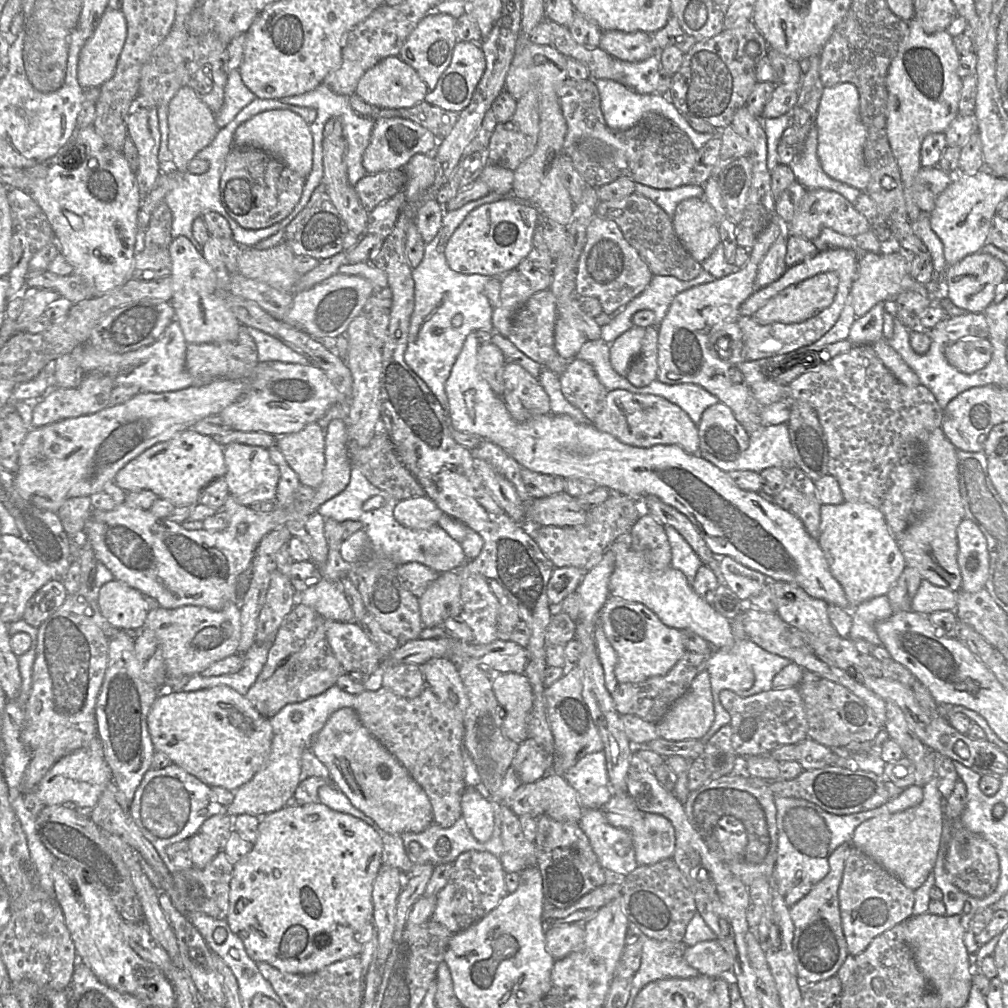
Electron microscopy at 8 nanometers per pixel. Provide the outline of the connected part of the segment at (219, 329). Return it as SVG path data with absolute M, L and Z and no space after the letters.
M184 236L174 238L169 247L172 298L170 304L187 344L236 341L242 324L228 308L225 295L216 288L213 269Z

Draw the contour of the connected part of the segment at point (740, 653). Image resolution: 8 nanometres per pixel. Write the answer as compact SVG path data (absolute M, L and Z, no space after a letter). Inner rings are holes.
M748 637L734 642L733 646L729 649L714 649L707 662L706 671L710 675L715 718L708 732L700 740L703 743L707 743L720 728L731 722L731 716L720 702L721 691L731 690L741 697L749 697L761 692L770 691L773 689L772 681L774 677L789 663L791 663L789 659L762 649ZM744 671L752 671L754 674L754 684L748 690L741 689L741 682L745 677Z

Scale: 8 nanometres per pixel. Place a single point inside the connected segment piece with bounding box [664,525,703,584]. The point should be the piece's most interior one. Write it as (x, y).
(683, 558)

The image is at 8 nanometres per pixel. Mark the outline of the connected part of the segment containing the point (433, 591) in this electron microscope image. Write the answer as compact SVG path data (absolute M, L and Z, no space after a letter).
M456 571L441 573L418 598L421 622L424 628L440 626L447 618L459 615L462 607L460 593L461 581L458 573Z

